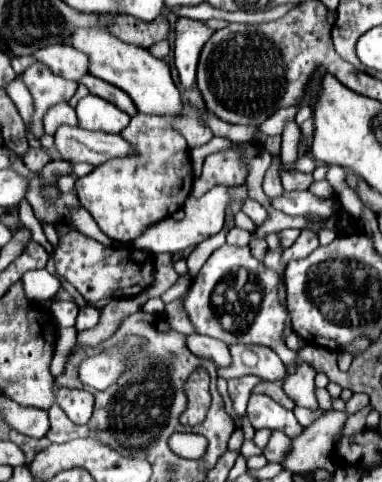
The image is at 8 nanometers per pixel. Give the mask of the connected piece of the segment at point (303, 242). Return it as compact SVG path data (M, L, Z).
M300 232L296 242L282 252L282 266L286 266L290 260L308 256L316 248L318 248L318 236L314 232Z

